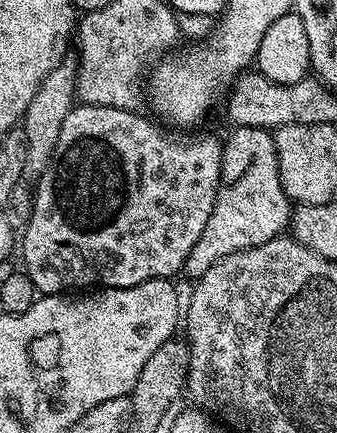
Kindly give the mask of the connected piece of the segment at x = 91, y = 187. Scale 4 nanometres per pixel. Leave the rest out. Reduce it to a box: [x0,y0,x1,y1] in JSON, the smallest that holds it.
[19,104,221,294]

